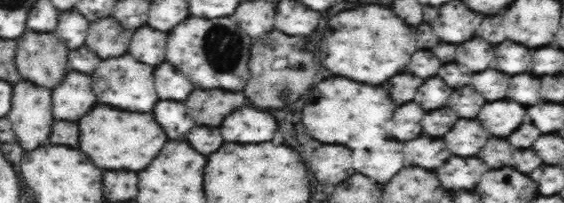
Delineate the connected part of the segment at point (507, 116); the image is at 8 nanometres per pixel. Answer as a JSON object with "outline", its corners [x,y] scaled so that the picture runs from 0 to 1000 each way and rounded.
{"outline":[[[878,498],[856,517],[849,576],[853,616],[881,675],[906,665],[931,586],[931,527],[913,498]]]}

